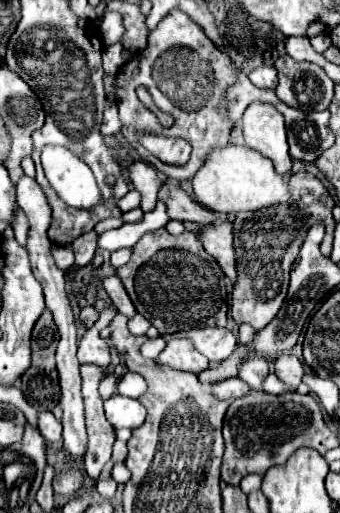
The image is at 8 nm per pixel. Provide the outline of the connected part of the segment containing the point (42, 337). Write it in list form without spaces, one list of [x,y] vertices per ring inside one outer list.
[[[44,311],[34,325],[32,365],[20,377],[22,393],[36,411],[52,411],[60,401],[60,385],[54,361],[56,343],[56,325],[52,321],[52,315]]]

